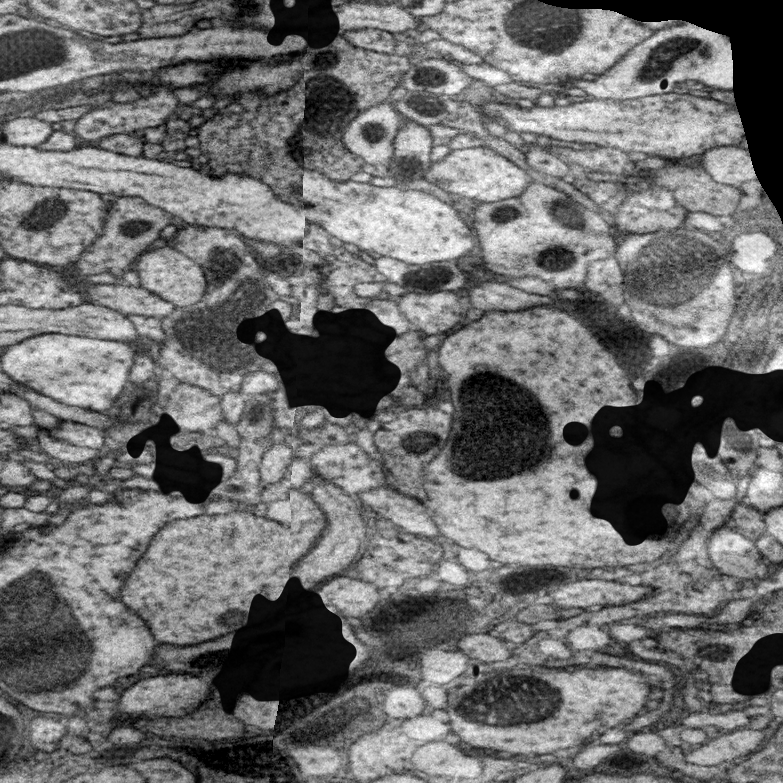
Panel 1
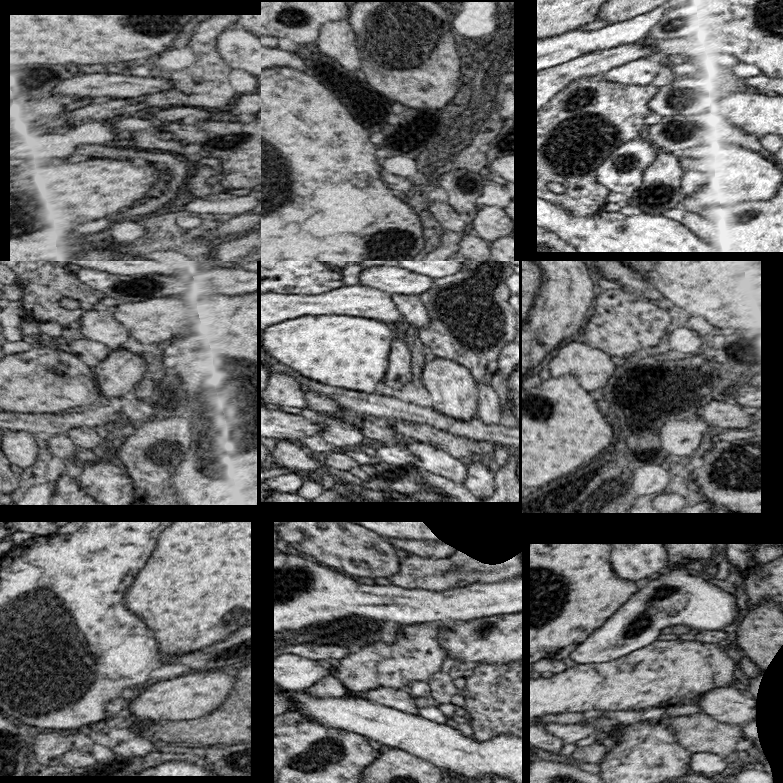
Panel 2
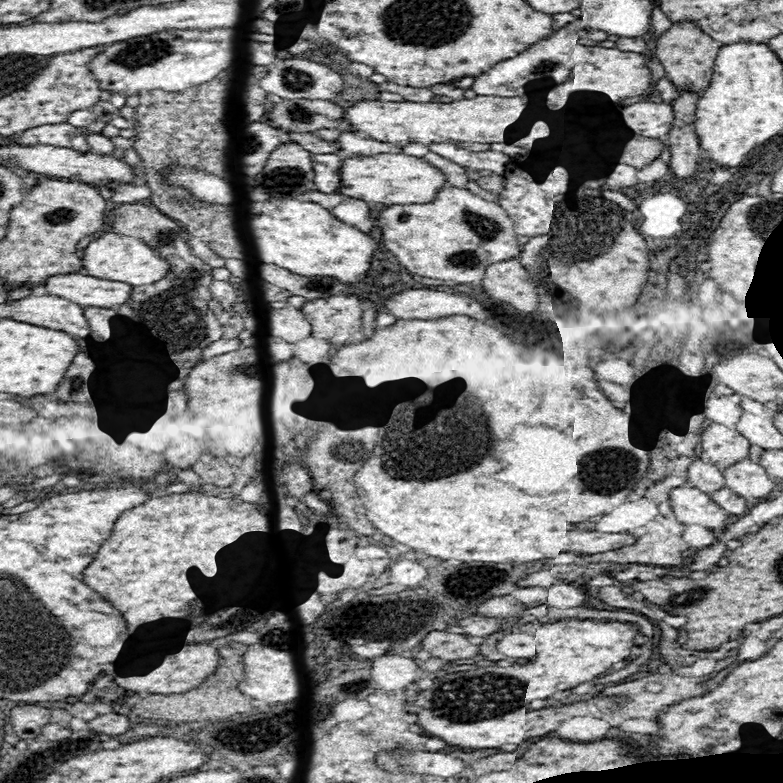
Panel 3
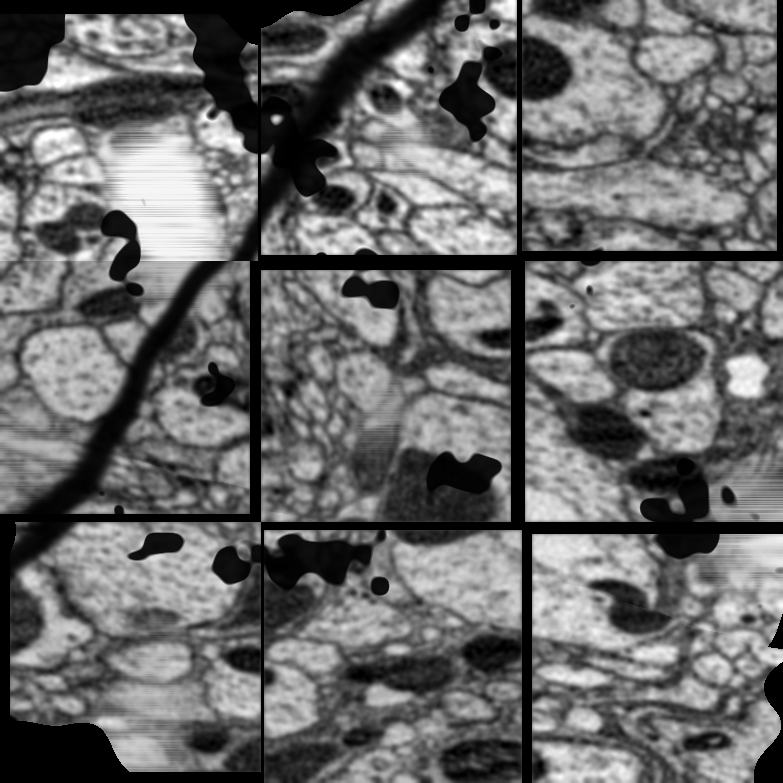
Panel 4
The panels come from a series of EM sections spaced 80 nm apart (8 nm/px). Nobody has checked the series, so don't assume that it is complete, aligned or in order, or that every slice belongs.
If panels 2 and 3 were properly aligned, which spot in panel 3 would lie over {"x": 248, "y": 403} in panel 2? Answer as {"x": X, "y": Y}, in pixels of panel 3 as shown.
{"x": 449, "y": 424}

